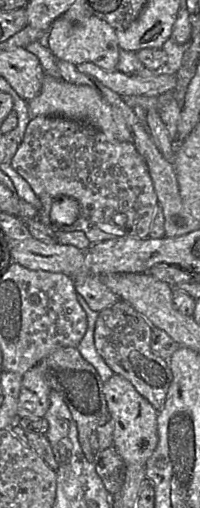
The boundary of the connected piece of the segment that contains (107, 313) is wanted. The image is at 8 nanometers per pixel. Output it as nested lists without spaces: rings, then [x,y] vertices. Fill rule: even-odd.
[[[119,300],[100,311],[96,320],[94,344],[99,355],[111,370],[127,379],[159,412],[165,403],[172,382],[168,363],[150,348],[152,326],[131,304]]]

